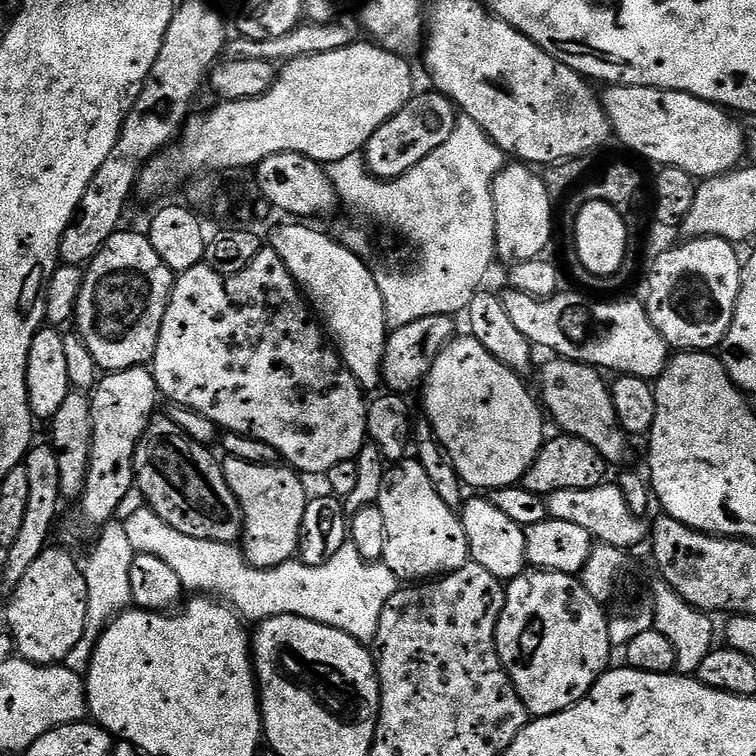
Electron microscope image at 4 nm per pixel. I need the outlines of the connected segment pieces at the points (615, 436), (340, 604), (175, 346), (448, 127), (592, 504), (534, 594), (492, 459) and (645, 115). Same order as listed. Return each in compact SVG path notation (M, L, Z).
M548 358L540 368L538 396L542 401L543 411L550 417L551 423L553 420L560 427L557 429L561 433L590 442L590 446L594 446L594 450L602 454L605 465L624 464L628 460L630 437L618 422L618 414L614 414L612 394L603 378L605 379L590 364L579 364L576 360L563 358Z
M147 506L135 511L130 518L123 520L123 523L135 553L154 554L157 558L162 558L178 573L182 586L189 593L203 594L227 604L245 622L297 616L325 624L334 630L342 630L361 642L372 642L378 634L378 622L382 622L382 610L386 610L386 602L390 602L398 587L398 579L383 562L364 560L362 554L358 554L358 550L350 542L345 542L342 550L334 554L334 558L321 564L306 564L293 558L273 568L255 568L236 544L190 538L190 534L181 534L180 531L174 530L170 522L162 522L162 518L158 518L158 514L154 514L154 510Z
M271 246L261 247L258 258L254 258L254 262L250 262L250 266L242 270L242 274L223 276L210 270L210 266L203 262L179 273L172 286L172 297L166 306L166 318L162 318L162 330L158 334L158 346L150 367L161 397L169 396L172 404L181 404L184 408L210 418L210 422L214 422L217 429L225 433L236 432L240 436L253 436L255 440L266 442L266 446L274 446L274 450L283 459L285 456L289 460L285 461L301 474L326 474L330 466L338 466L338 462L355 460L368 440L368 404L366 399L364 400L365 389L360 387L354 374L350 374L348 367L341 362L340 353L332 347L329 337L318 323L308 301L304 299L304 293L296 285L290 270L286 270L286 262L278 258Z
M429 90L429 92L417 91L394 118L390 118L374 134L370 134L367 144L362 149L364 161L368 163L368 169L379 180L393 180L406 170L414 170L426 154L434 154L450 134L454 134L458 109L451 100L442 92Z
M605 482L590 490L558 490L546 498L548 514L558 522L574 522L592 536L593 541L623 550L636 548L646 540L646 524L635 516L616 482Z
M525 570L521 576L507 581L504 609L496 627L496 649L516 692L533 717L553 716L574 706L596 685L600 675L609 671L608 659L614 647L608 633L610 616L604 610L605 605L594 600L582 580L570 574Z
M470 334L463 335L449 340L448 345L434 358L422 381L424 412L432 423L431 435L439 440L440 447L452 459L456 473L469 489L472 487L476 488L472 490L491 490L519 484L544 445L545 413L537 397L528 393L527 386L520 381L523 379L517 373L498 362L498 358L494 358L490 350L482 346L482 342L478 342Z
M622 84L608 86L603 90L604 112L608 116L608 121L612 123L615 139L618 138L626 147L633 148L638 155L653 160L656 166L671 166L678 170L686 170L686 174L695 176L697 181L703 182L709 180L711 176L723 176L725 172L733 171L745 159L746 137L741 123L731 120L734 118L718 104L700 100L685 92L663 88L635 88L629 84Z

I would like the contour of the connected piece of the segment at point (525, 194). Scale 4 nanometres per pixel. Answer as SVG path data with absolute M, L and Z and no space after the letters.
M508 162L492 183L494 218L496 219L496 255L512 264L535 260L545 255L544 247L552 240L552 208L554 202L544 185L544 177L523 162Z

